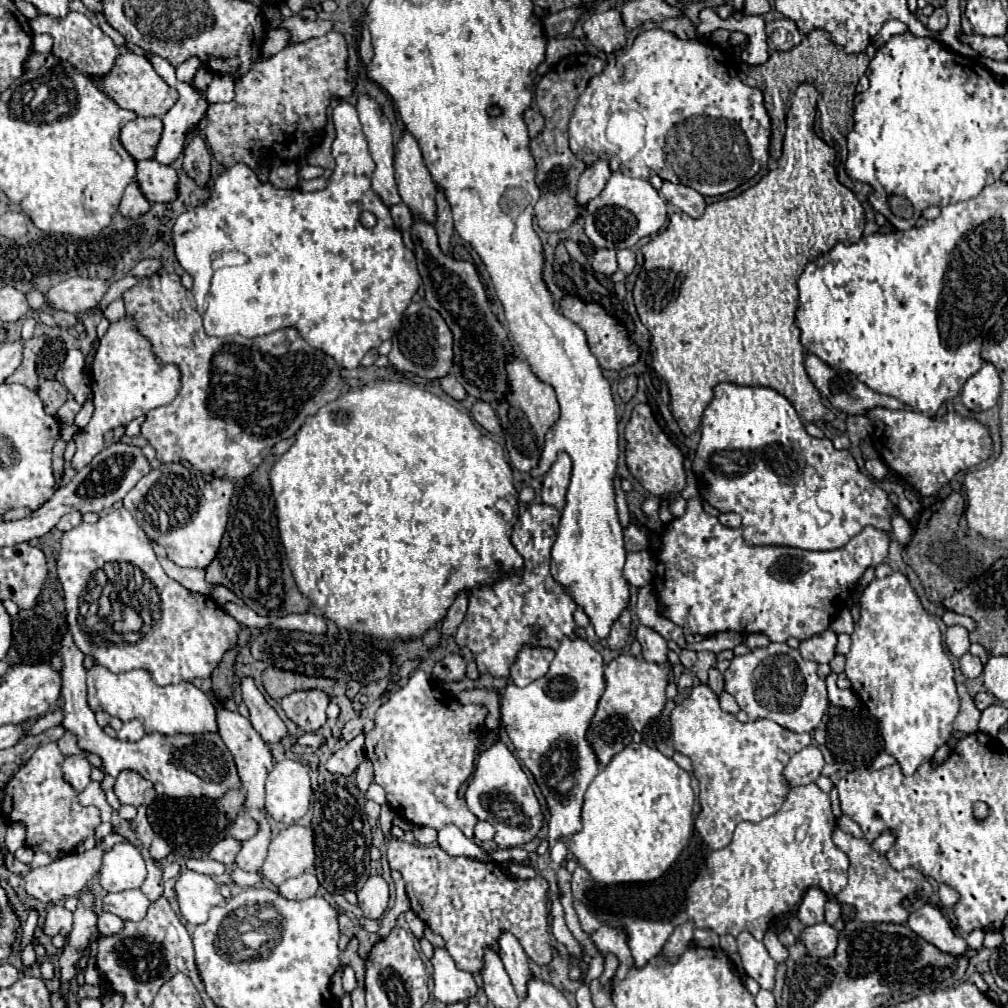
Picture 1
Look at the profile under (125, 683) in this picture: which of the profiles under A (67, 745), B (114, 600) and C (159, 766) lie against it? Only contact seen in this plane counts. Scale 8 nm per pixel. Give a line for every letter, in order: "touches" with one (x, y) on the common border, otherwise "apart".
A: apart
B: touches (143, 669)
C: touches (181, 733)

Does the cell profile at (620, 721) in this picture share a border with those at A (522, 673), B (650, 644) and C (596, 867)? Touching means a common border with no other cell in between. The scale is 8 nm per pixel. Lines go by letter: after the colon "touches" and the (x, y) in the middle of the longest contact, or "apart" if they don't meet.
A: apart
B: touches (652, 661)
C: touches (617, 753)

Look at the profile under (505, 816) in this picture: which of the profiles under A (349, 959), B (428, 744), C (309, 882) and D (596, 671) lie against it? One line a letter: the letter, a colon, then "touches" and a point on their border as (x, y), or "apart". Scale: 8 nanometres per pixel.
A: apart
B: touches (469, 809)
C: apart
D: touches (518, 758)

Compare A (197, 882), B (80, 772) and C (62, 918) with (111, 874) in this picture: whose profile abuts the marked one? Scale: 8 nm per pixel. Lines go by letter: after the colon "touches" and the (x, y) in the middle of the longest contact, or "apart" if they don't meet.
A: apart
B: apart
C: apart

